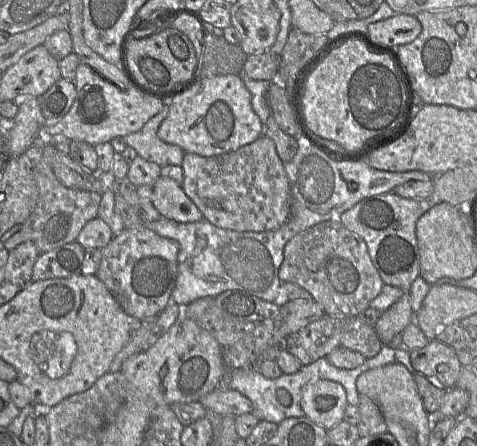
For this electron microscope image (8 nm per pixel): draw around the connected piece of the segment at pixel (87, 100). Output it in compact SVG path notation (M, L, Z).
M83 63L77 67L74 82L77 96L70 110L59 121L48 122L44 126L44 134L34 144L56 145L77 140L96 146L110 142L116 137L125 137L140 131L167 104L157 98L141 94L132 86L128 90L120 90Z

